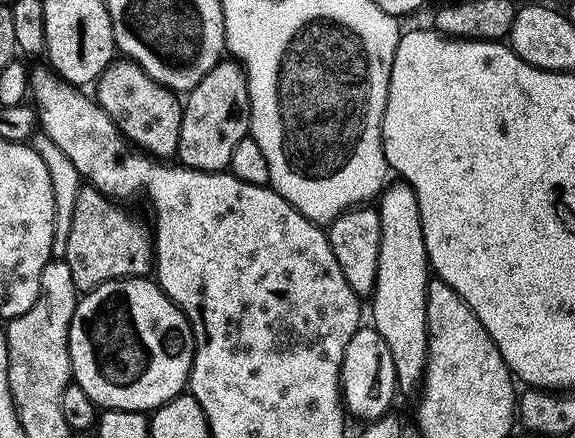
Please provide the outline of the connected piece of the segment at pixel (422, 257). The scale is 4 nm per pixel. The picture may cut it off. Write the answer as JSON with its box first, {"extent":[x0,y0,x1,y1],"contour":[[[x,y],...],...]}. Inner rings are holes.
{"extent":[371,183,430,393],"contour":[[[407,183],[389,187],[378,204],[380,213],[380,261],[376,287],[371,297],[372,320],[376,333],[386,342],[396,367],[396,382],[401,393],[415,393],[428,369],[428,276],[430,265],[420,221],[420,207]]]}

